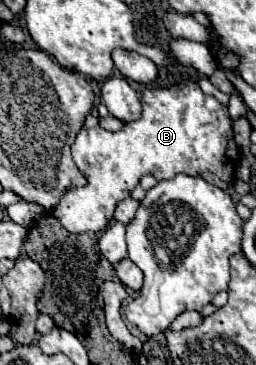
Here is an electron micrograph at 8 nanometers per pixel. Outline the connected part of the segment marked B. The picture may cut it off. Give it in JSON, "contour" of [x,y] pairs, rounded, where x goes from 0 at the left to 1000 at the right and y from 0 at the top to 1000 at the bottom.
{"contour":[[[742,216],[676,241],[574,236],[543,329],[480,340],[465,362],[426,362],[395,345],[355,356],[316,351],[277,416],[301,460],[340,488],[340,510],[254,526],[215,564],[207,592],[293,641],[402,630],[426,614],[449,564],[512,532],[566,477],[652,493],[723,471],[887,521],[918,493],[918,455],[934,438],[934,405],[902,378],[887,296]]]}

